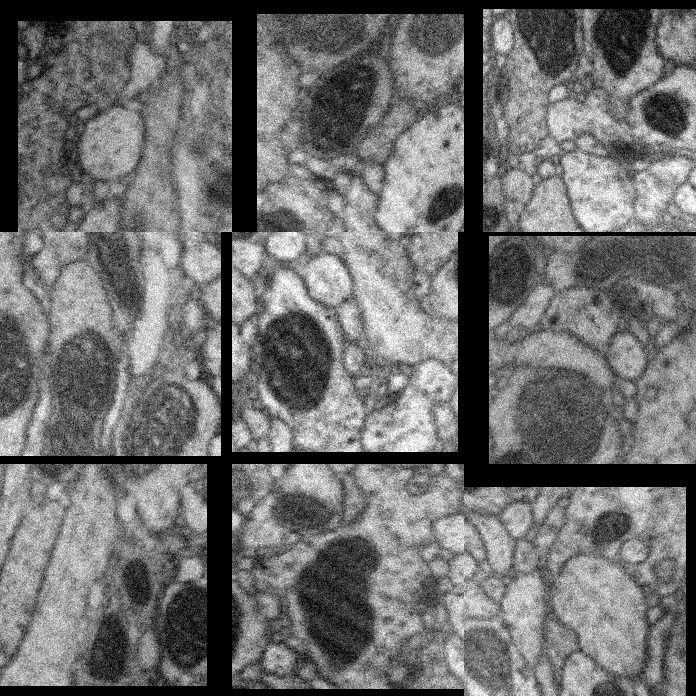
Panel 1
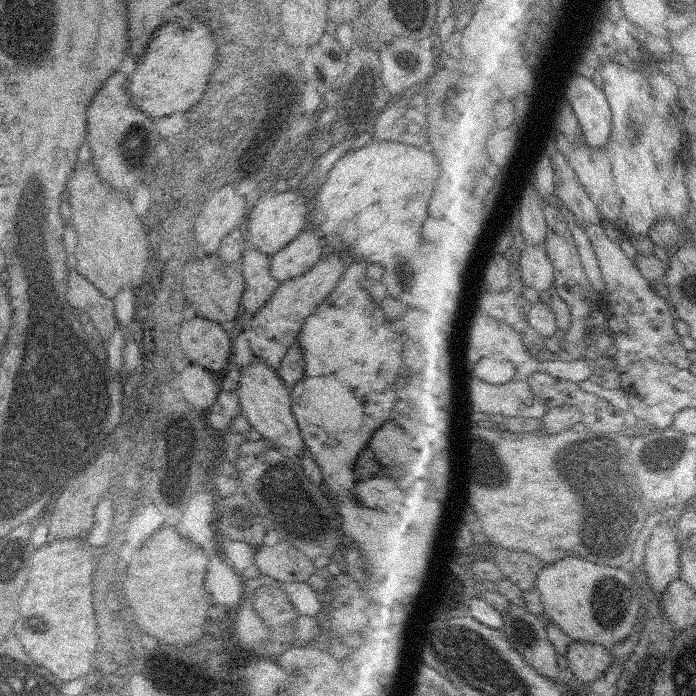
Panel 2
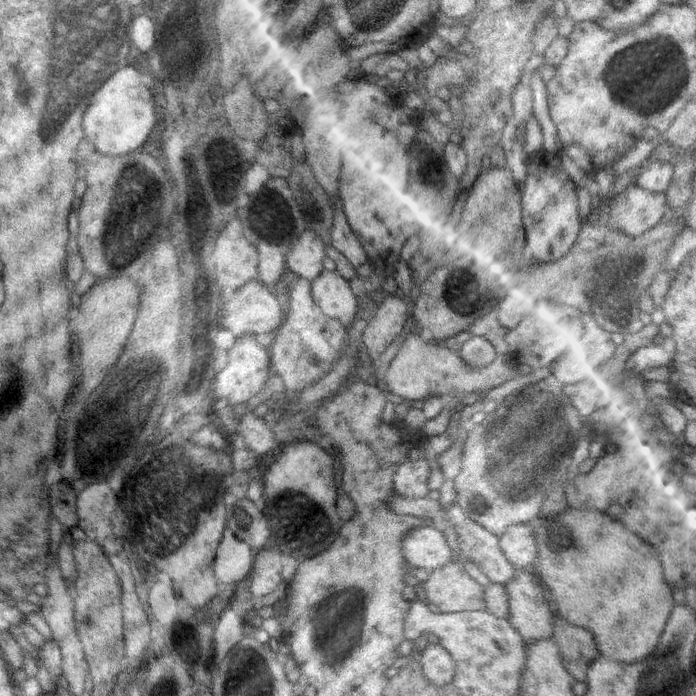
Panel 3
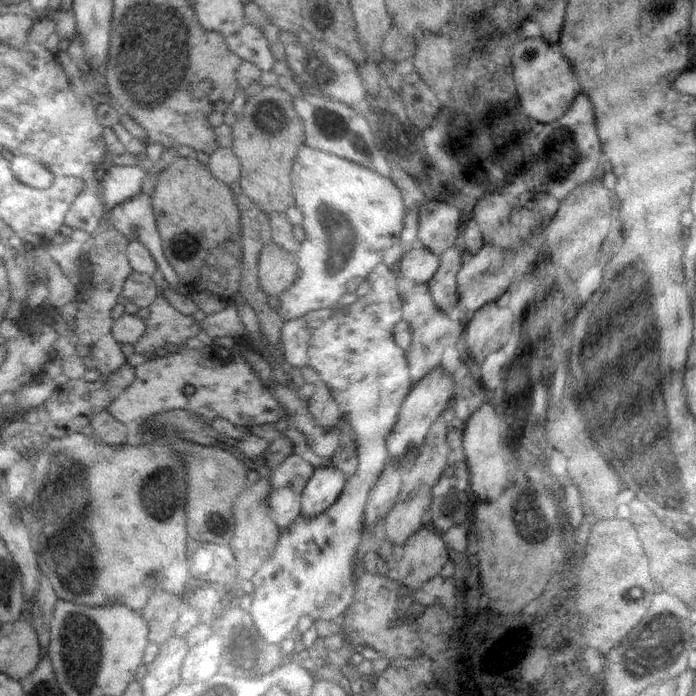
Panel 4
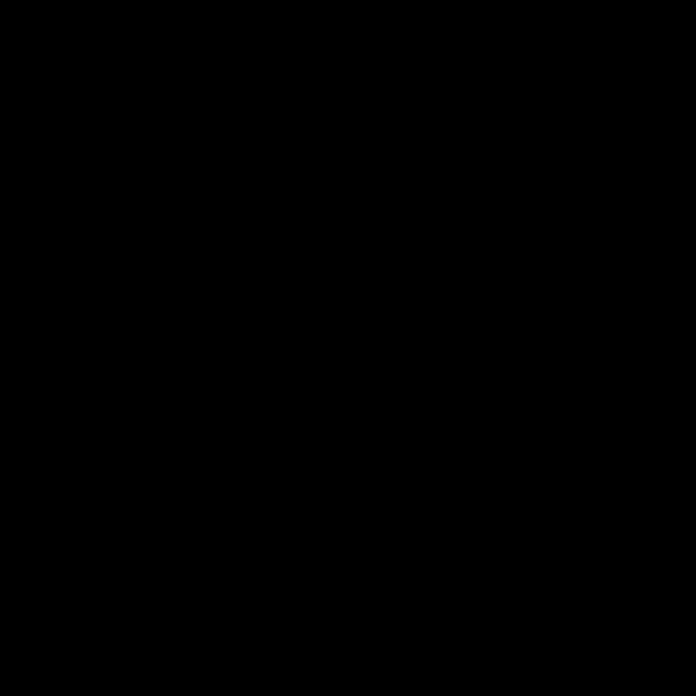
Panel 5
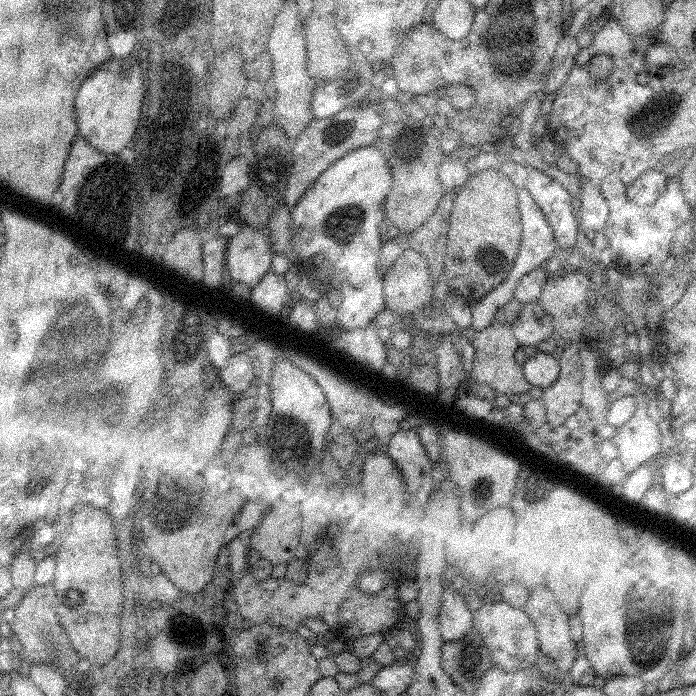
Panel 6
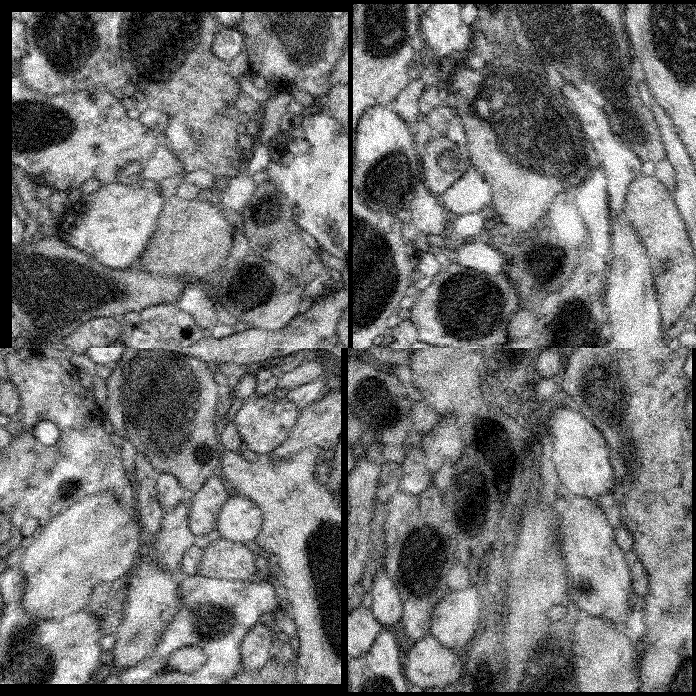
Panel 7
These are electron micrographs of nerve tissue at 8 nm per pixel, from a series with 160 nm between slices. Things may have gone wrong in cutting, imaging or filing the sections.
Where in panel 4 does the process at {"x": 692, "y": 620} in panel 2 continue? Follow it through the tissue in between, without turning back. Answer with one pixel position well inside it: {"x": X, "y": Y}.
{"x": 17, "y": 649}

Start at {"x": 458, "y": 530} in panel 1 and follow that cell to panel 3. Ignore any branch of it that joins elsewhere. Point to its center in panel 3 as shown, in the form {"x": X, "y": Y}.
{"x": 424, "y": 545}

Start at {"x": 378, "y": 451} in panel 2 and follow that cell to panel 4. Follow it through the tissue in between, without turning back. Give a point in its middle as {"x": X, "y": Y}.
{"x": 320, "y": 406}

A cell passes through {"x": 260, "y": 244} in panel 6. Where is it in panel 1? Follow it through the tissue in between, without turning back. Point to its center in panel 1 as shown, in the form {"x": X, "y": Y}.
{"x": 286, "y": 243}

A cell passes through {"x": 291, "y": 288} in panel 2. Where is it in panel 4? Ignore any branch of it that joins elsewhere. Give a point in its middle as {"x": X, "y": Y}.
{"x": 434, "y": 335}

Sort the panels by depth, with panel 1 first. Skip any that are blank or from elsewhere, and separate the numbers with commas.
1, 7, 3, 6, 4, 2

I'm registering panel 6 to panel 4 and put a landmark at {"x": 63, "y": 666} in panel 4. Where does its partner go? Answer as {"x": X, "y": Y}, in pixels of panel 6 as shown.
{"x": 666, "y": 620}

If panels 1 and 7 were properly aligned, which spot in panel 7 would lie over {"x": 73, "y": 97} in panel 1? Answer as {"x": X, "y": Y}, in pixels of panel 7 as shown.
{"x": 637, "y": 421}

